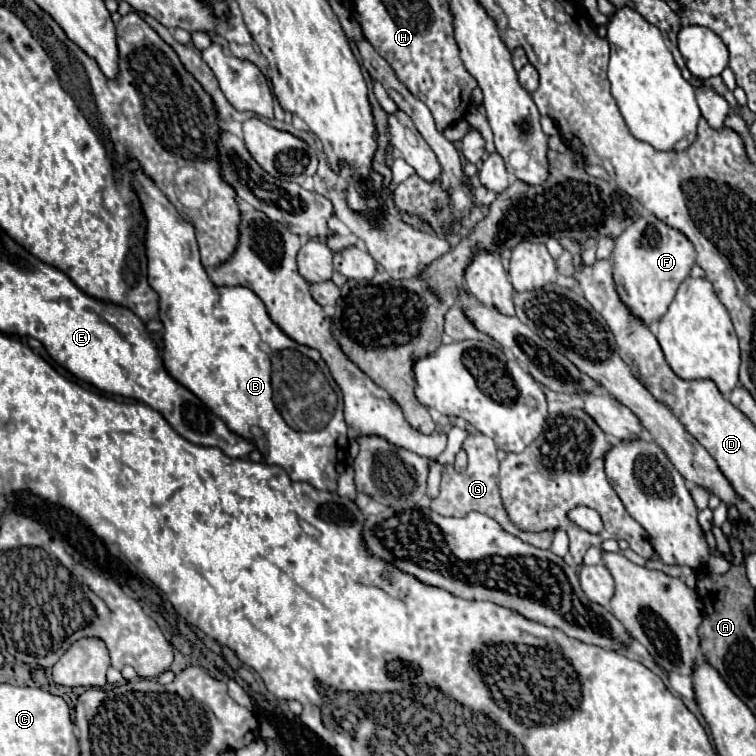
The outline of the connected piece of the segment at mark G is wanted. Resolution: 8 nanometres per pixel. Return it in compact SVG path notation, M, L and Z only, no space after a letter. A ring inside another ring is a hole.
M472 433L466 441L464 441L464 449L468 453L468 467L464 473L454 471L452 465L444 465L442 467L442 489L440 495L436 499L432 499L430 509L444 515L444 517L466 517L470 511L478 511L484 513L488 517L492 517L494 521L498 521L502 525L504 531L520 537L522 541L540 547L540 549L548 549L552 545L554 539L554 531L524 531L516 525L512 525L504 505L502 505L502 497L500 497L500 489L498 489L498 459L496 459L496 445L490 437L484 437L482 433Z

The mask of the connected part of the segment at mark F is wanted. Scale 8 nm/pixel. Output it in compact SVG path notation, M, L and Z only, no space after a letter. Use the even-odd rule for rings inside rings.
M646 213L616 239L612 263L614 283L620 299L636 317L650 325L666 313L678 285L690 275L690 269L696 263L696 249L692 241L684 237L684 233L672 229L670 225L664 225L652 213Z

